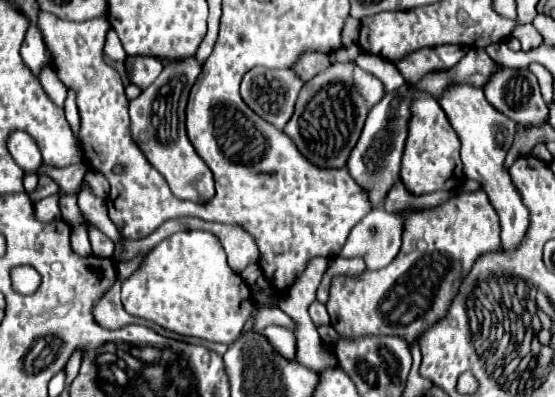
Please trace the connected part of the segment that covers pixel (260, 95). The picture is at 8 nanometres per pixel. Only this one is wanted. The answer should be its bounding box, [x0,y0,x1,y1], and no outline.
[241,67,303,129]

